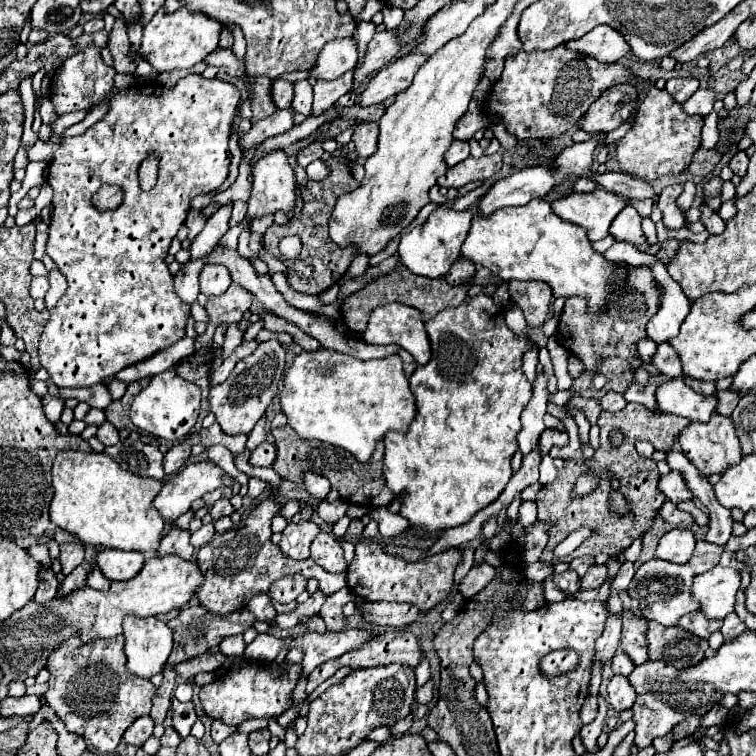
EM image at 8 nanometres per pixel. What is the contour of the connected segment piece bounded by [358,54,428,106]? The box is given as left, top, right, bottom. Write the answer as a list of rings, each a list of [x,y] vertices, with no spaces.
[[[410,54],[410,56],[390,62],[386,68],[382,68],[378,74],[374,74],[368,80],[366,88],[362,90],[362,94],[358,98],[358,106],[380,104],[386,98],[392,98],[392,96],[404,92],[412,84],[416,70],[424,64],[426,58],[428,56]]]

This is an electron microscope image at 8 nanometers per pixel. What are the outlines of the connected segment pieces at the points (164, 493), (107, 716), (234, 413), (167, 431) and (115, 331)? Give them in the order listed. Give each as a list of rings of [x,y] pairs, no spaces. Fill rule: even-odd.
[[[212,460],[190,462],[164,482],[164,488],[154,500],[154,508],[166,516],[166,520],[176,520],[190,510],[196,498],[202,498],[220,486],[232,486],[232,478],[218,464]]]
[[[70,636],[70,640],[66,640],[66,644],[60,644],[48,656],[46,662],[50,680],[44,698],[48,706],[66,724],[68,732],[76,732],[84,736],[88,744],[94,746],[100,754],[114,752],[126,728],[136,718],[146,716],[152,708],[152,696],[156,692],[154,684],[150,680],[136,680],[126,670],[124,664],[126,664],[126,656],[124,656],[122,636],[110,640],[92,640],[90,644],[82,644],[78,636]]]
[[[278,340],[262,342],[254,354],[236,364],[226,382],[210,388],[210,412],[216,414],[216,420],[226,434],[248,434],[254,430],[256,422],[262,418],[278,392],[278,382],[284,370],[284,356],[286,352]]]
[[[168,368],[164,374],[152,376],[150,384],[136,396],[136,404],[130,408],[130,420],[134,426],[146,430],[148,434],[166,438],[166,440],[182,440],[190,434],[198,420],[200,410],[200,390],[196,384],[186,382],[184,378],[176,376],[174,368]]]
[[[88,46],[72,54],[58,68],[50,84],[50,100],[58,114],[82,112],[108,102],[108,112],[102,120],[80,136],[62,138],[60,148],[48,166],[46,180],[54,188],[54,210],[46,254],[66,276],[68,290],[50,310],[50,320],[40,336],[38,354],[42,366],[50,372],[50,378],[58,388],[80,388],[102,382],[122,368],[172,346],[184,336],[190,304],[184,304],[174,294],[172,274],[168,272],[164,258],[180,224],[186,220],[190,200],[198,194],[216,190],[228,176],[232,160],[228,140],[232,132],[232,118],[236,116],[240,102],[240,90],[234,84],[218,78],[208,80],[200,74],[188,74],[178,80],[174,88],[146,84],[116,90],[116,86],[108,80],[108,70],[114,68],[102,62],[102,48]],[[150,150],[160,156],[158,182],[150,192],[142,192],[136,170]],[[104,184],[118,186],[122,190],[122,202],[118,208],[102,212],[94,206],[92,196]]]

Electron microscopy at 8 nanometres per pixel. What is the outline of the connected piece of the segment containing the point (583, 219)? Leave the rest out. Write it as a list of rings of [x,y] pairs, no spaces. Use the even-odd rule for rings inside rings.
[[[594,190],[590,194],[570,194],[552,202],[552,210],[566,222],[582,226],[588,232],[588,240],[602,240],[616,214],[626,206],[626,200],[606,190]]]

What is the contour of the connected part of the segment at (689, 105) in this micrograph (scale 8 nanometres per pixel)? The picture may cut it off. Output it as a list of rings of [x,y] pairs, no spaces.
[[[698,88],[686,102],[684,102],[684,112],[686,114],[700,114],[706,116],[712,112],[714,106],[714,92],[712,90],[702,90]]]

